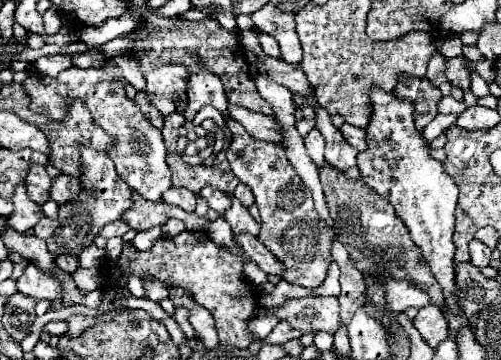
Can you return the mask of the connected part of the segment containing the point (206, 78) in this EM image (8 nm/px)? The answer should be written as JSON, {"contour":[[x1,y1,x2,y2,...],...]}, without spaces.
{"contour":[[198,61,196,65,198,65,198,71,190,73,190,77,188,77,188,107,184,111,184,117,188,121,192,121,194,115,204,105,212,105,222,115,228,115,228,111,226,111,228,99,224,95,220,77,216,77,214,73,210,73,208,69,204,69,202,61]]}

